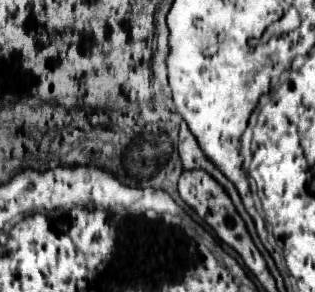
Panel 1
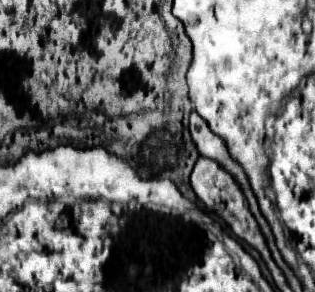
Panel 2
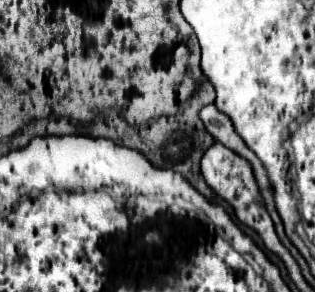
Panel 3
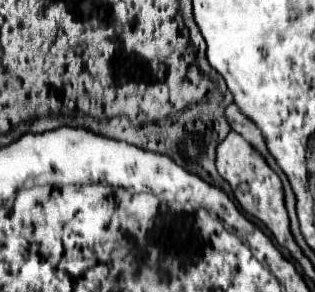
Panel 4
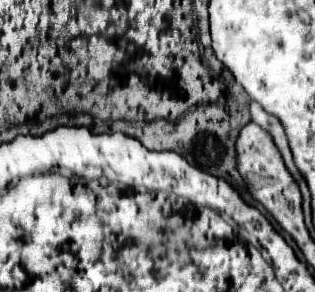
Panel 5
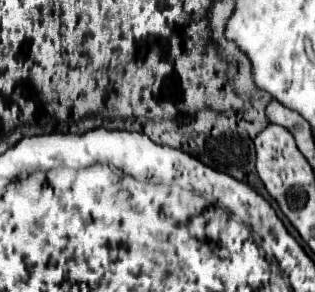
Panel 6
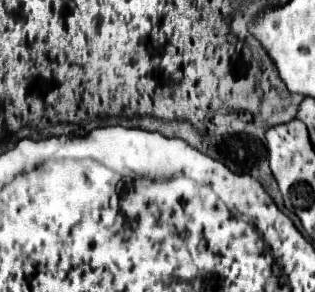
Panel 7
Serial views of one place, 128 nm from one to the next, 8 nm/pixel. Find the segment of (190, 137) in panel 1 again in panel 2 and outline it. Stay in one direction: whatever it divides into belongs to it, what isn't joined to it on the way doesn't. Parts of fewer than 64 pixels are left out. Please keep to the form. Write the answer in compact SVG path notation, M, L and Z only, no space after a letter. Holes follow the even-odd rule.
M198 112L190 114L190 132L192 132L192 140L194 140L196 148L202 152L202 156L218 160L224 168L228 166L232 156L230 156L224 140L218 138L212 130L208 130L208 124L198 116Z

